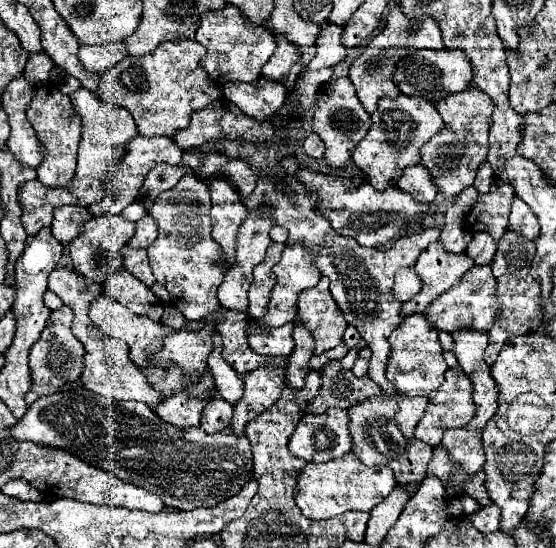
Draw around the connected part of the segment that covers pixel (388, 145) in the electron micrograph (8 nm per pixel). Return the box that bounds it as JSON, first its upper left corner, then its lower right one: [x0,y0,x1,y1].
[353,93,443,191]

